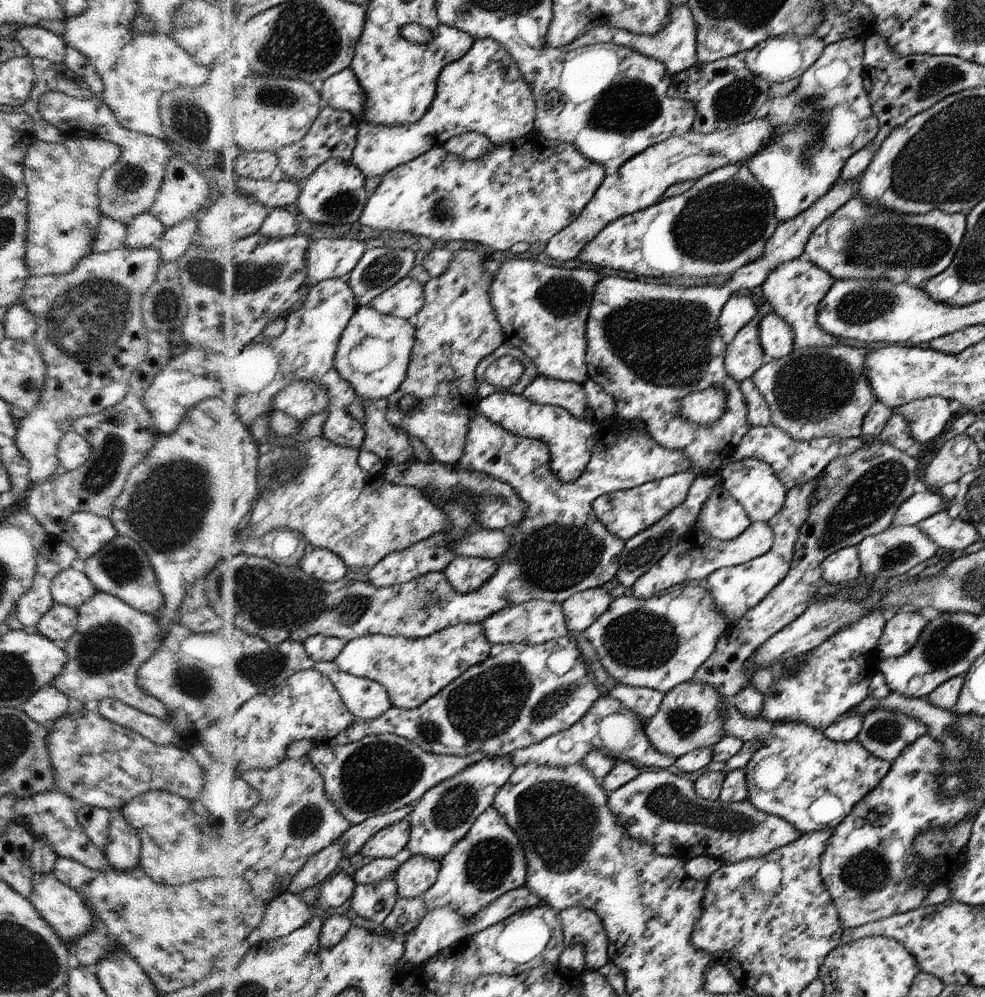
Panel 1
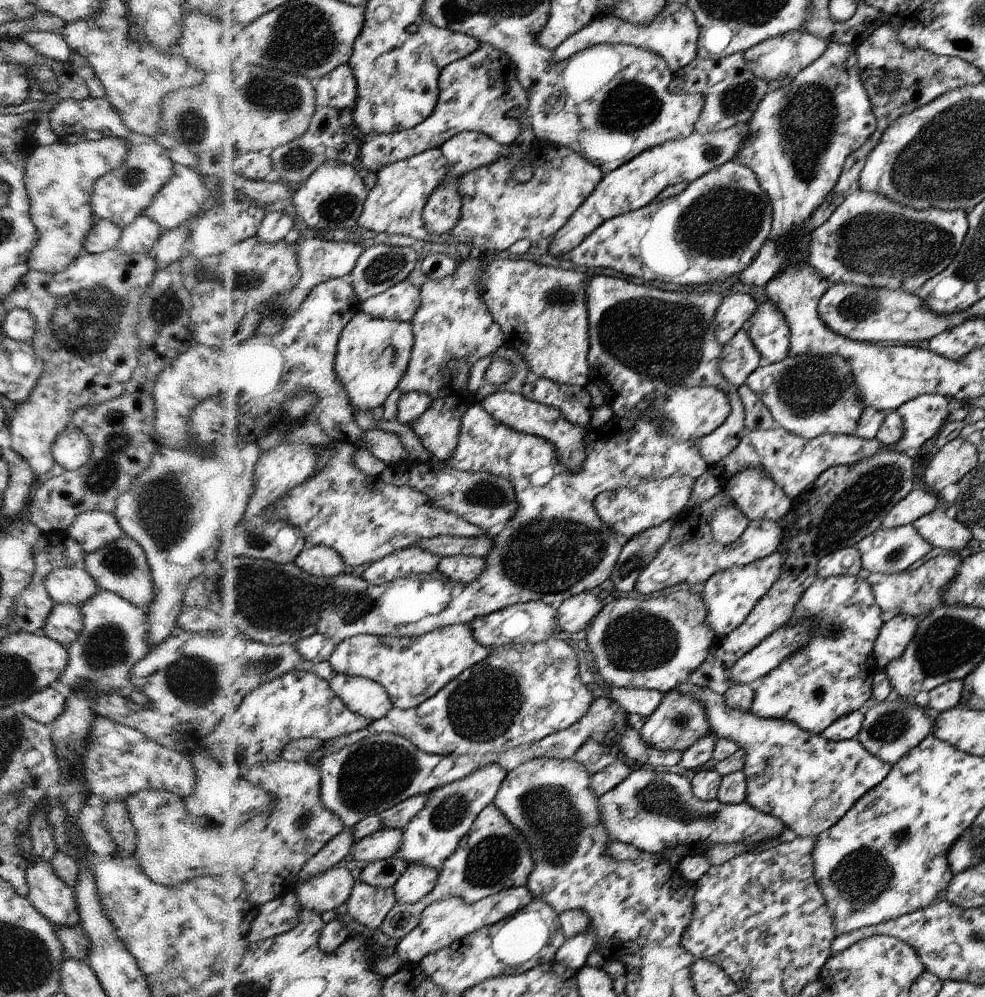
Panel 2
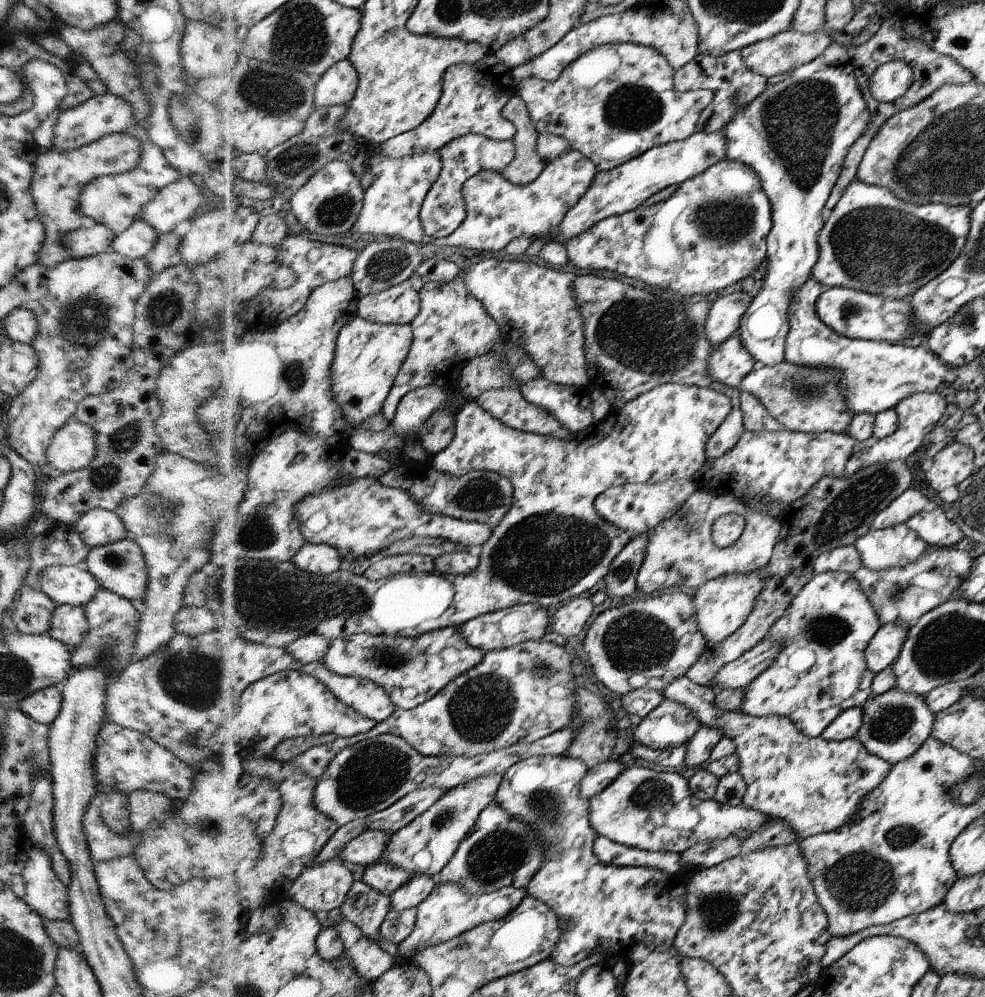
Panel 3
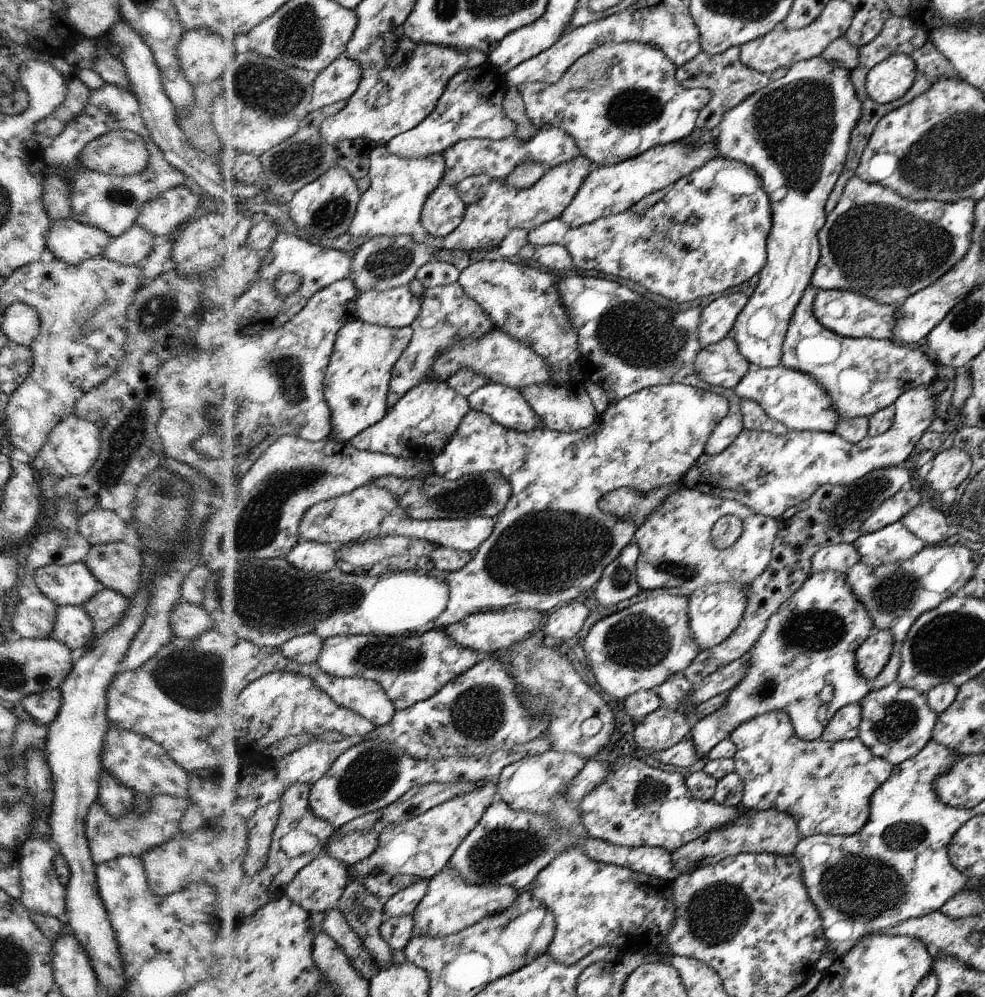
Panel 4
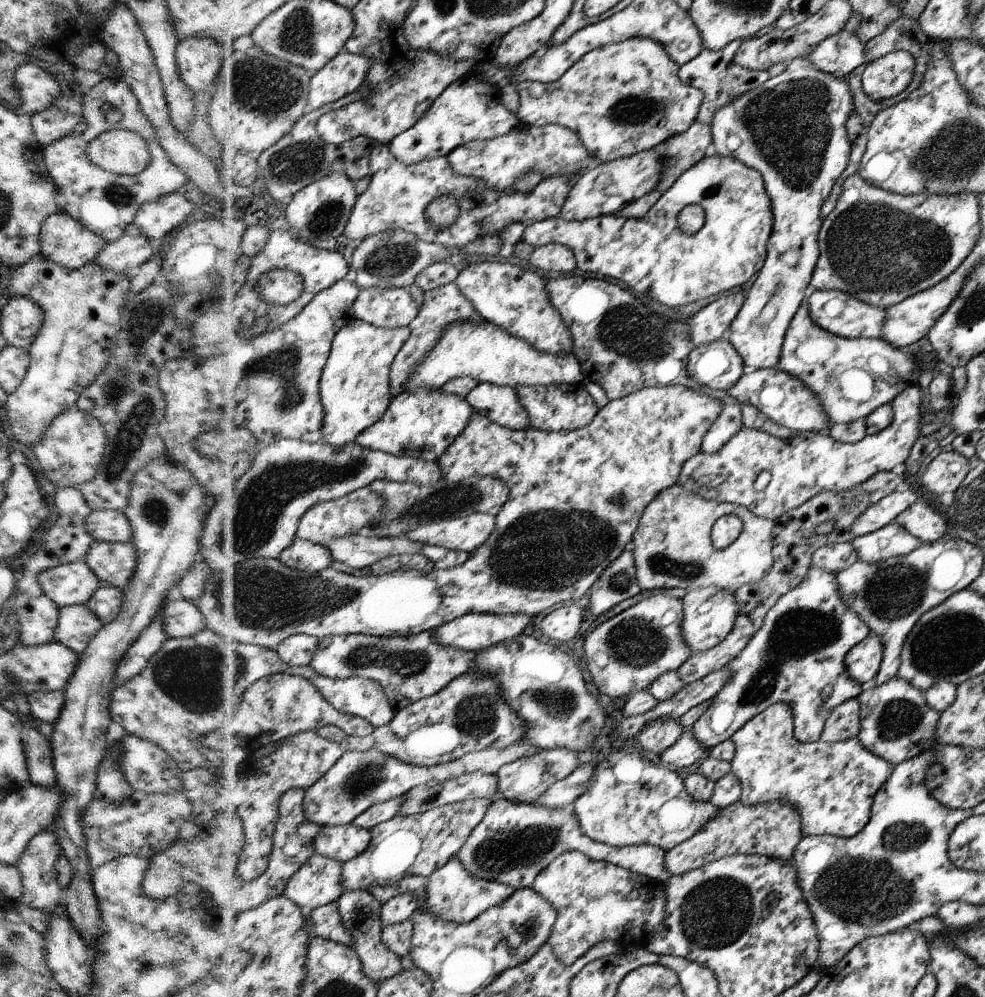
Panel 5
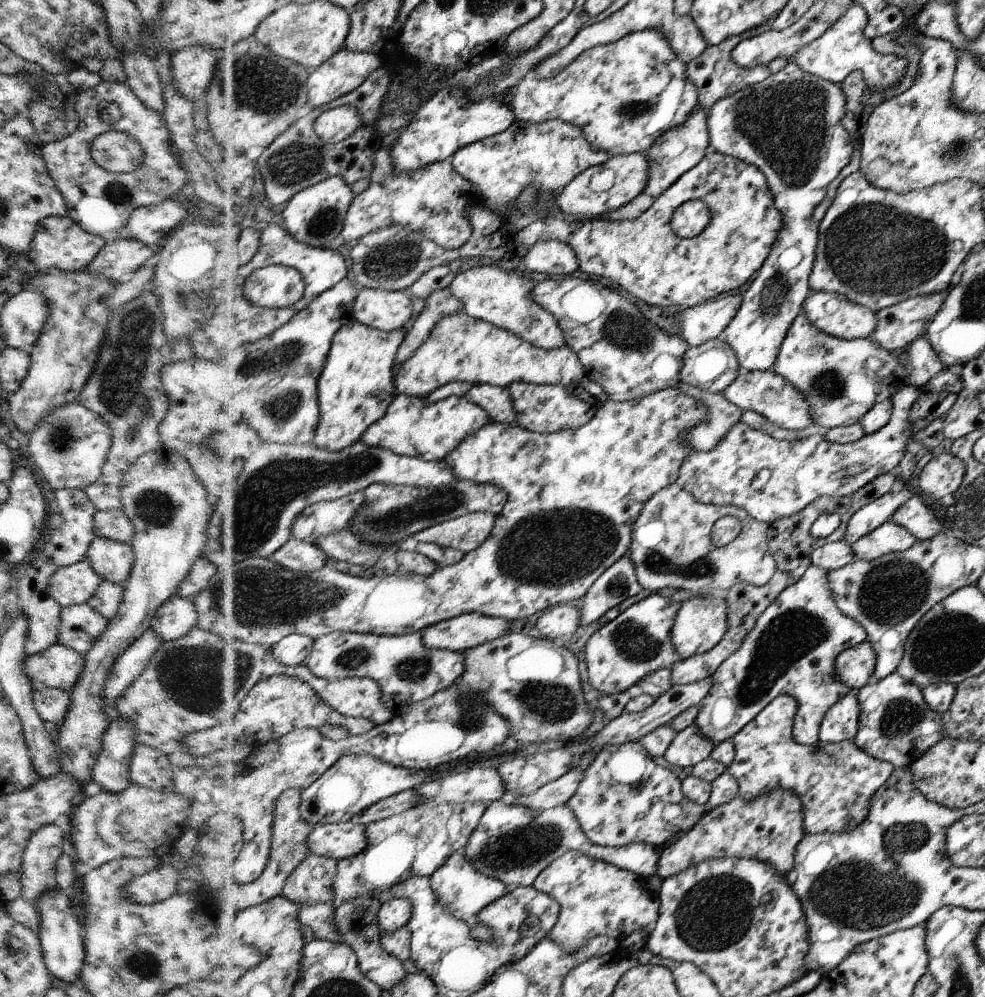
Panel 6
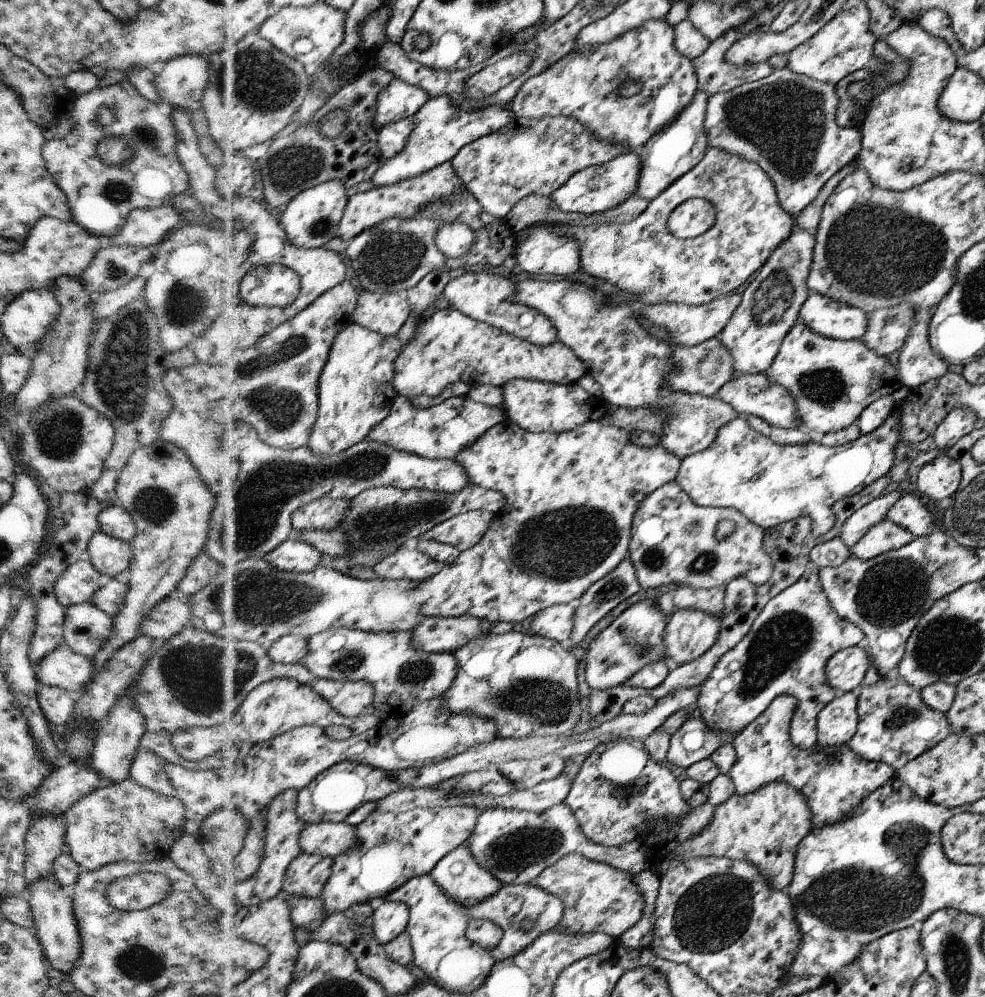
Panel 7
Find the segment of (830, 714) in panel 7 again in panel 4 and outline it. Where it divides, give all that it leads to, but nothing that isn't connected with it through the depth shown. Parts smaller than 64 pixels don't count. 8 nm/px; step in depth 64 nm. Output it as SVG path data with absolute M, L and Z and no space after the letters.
M858 703L848 704L824 728L821 739L836 742L859 737L861 710Z

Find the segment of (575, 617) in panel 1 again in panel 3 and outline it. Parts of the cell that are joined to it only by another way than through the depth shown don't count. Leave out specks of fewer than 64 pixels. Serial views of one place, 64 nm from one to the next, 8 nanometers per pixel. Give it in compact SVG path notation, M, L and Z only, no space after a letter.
M583 595L564 603L551 617L549 631L565 638L579 634L592 616L596 601Z

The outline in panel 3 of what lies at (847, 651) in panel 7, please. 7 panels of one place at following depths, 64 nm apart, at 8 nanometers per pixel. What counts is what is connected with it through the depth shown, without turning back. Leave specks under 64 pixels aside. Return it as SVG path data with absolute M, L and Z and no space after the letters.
M886 624L876 632L866 651L867 666L872 674L878 674L895 663L907 643L909 630L900 624Z

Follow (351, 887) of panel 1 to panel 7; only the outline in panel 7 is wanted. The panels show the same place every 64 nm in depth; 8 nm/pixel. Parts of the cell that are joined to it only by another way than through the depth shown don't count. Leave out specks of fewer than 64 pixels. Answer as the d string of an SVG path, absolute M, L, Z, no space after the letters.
M302 853L289 868L284 893L292 897L322 898L334 863L332 857Z

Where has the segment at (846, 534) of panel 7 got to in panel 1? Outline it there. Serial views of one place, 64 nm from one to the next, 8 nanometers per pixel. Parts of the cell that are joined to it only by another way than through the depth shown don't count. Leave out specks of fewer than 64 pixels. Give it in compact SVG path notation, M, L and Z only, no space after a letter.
M928 488L924 492L916 492L898 511L892 526L918 525L918 522L930 518L944 508L944 497Z

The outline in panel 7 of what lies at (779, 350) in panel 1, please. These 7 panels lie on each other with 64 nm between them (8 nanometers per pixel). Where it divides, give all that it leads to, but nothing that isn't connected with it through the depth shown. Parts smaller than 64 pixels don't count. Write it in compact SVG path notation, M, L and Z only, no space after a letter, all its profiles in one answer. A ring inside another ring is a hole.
M786 66L759 81L744 83L708 98L707 139L714 148L746 157L758 164L774 183L781 207L795 221L810 203L815 202L824 186L856 160L863 148L860 130L844 128L838 123L839 100L835 85L817 81ZM795 222L790 234L771 252L758 276L742 294L738 310L717 337L731 351L736 371L746 374L765 373L775 362L779 348L811 293L807 285L814 266L815 235Z

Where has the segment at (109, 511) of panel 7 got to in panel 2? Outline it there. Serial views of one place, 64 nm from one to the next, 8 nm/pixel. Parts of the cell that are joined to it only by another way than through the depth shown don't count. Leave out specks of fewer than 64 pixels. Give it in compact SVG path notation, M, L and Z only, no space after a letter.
M102 510L85 511L76 516L67 532L68 536L72 534L74 540L78 540L86 555L125 536L116 516Z

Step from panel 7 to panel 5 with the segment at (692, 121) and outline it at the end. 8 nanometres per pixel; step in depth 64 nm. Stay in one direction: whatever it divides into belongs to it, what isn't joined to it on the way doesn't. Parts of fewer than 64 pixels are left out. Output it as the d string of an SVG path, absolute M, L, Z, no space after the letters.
M696 120L687 132L675 135L654 148L663 158L663 179L656 190L669 191L685 171L703 160L713 140L711 126Z

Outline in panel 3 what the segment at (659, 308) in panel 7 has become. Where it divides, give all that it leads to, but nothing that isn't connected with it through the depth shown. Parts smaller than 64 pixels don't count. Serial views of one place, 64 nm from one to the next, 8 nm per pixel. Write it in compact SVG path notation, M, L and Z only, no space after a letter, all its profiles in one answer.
M742 291L719 296L718 300L712 302L707 324L704 324L704 332L707 332L707 338L712 345L723 344L736 330L739 330L752 300L753 298Z

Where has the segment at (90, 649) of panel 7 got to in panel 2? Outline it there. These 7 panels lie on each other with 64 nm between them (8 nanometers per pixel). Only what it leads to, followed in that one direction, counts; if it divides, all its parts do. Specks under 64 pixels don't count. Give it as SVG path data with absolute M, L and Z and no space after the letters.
M56 603L44 622L42 633L69 649L84 628L83 620L81 606Z

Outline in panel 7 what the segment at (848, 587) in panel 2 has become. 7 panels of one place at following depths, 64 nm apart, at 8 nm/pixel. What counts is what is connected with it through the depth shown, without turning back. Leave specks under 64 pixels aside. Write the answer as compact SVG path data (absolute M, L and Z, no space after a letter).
M810 563L806 574L768 602L742 642L716 663L714 670L701 683L696 708L712 731L731 733L735 736L753 720L758 719L776 698L787 694L793 696L798 704L791 718L791 740L801 749L814 747L818 741L819 714L839 695L839 692L827 681L827 664L831 656L838 651L863 644L864 638L863 629L835 611L819 579L819 568L814 563Z

